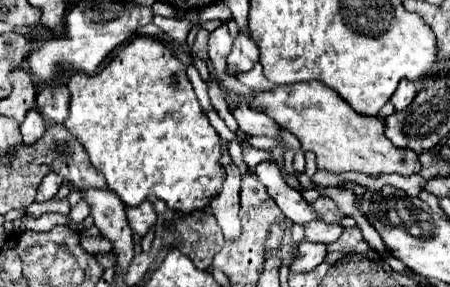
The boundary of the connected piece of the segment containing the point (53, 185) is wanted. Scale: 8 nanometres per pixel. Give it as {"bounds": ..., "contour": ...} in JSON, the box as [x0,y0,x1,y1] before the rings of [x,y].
{"bounds":[37,174,63,202],"contour":[[[47,174],[47,178],[41,182],[41,186],[37,190],[37,202],[51,200],[57,194],[61,184],[63,184],[63,178],[59,174]]]}

